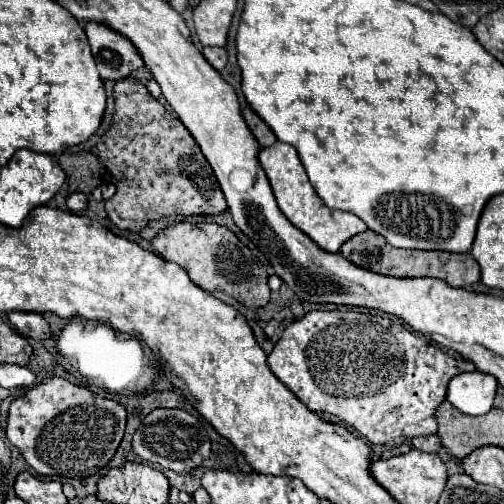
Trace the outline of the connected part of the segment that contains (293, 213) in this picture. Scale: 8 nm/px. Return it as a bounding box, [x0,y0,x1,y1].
[260,143,368,253]

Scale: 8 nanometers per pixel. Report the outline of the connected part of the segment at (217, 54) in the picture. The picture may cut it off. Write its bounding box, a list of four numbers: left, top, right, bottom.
[202,47,228,71]

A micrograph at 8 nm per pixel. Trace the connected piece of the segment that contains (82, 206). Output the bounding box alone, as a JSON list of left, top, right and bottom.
[66,193,88,213]

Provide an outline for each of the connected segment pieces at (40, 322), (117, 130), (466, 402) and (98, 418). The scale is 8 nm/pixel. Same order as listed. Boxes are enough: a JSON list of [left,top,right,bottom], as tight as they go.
[[8,313,52,341],[98,77,226,231],[448,371,498,415],[6,377,126,479]]

